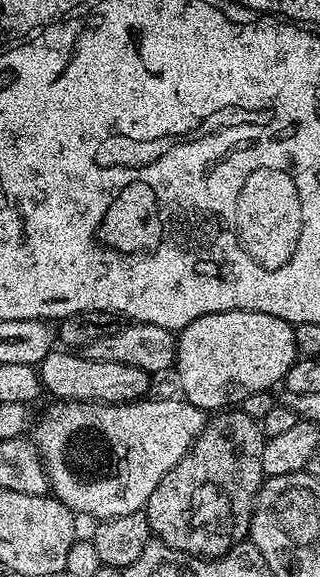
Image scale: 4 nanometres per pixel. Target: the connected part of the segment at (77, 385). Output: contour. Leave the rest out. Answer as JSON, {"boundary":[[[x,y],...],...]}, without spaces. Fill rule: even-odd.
{"boundary":[[[52,351],[46,359],[37,366],[39,380],[43,382],[44,390],[52,393],[52,398],[60,401],[100,401],[103,405],[122,405],[128,401],[138,401],[146,398],[151,389],[152,374],[146,373],[141,367],[129,367],[129,363],[105,363],[97,359],[89,359],[75,351]]]}

